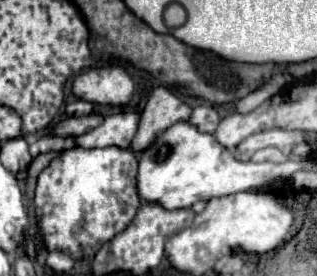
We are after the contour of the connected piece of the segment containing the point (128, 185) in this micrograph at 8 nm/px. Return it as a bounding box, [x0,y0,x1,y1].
[35,148,141,260]

